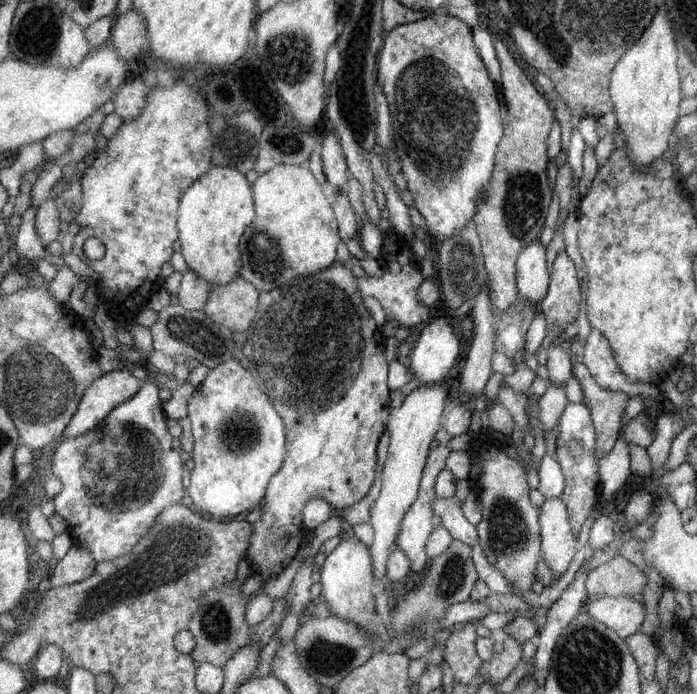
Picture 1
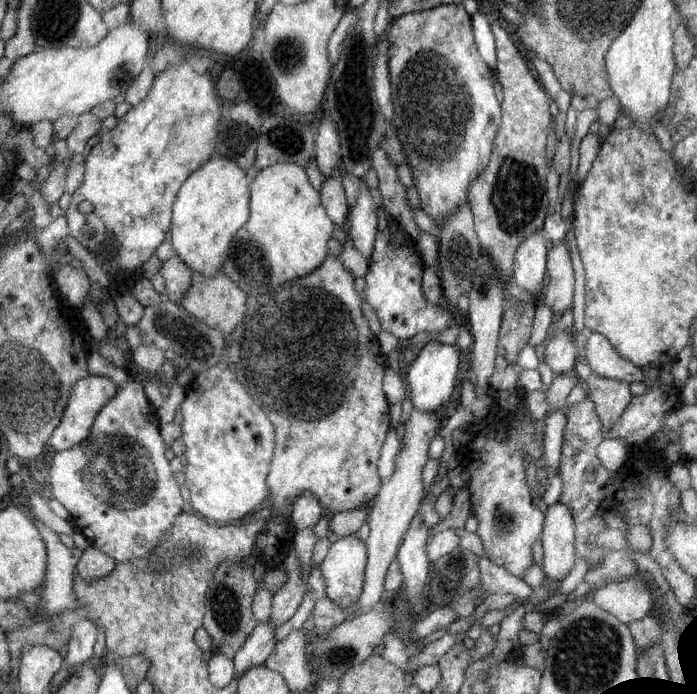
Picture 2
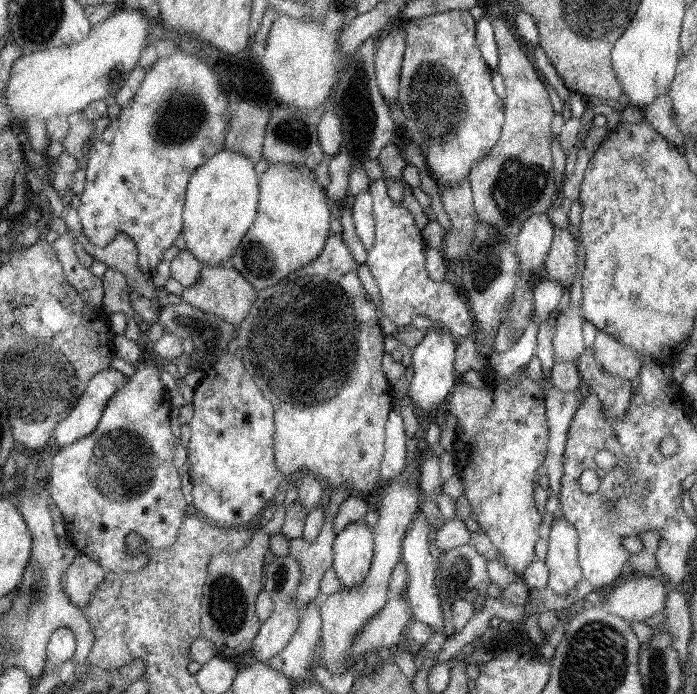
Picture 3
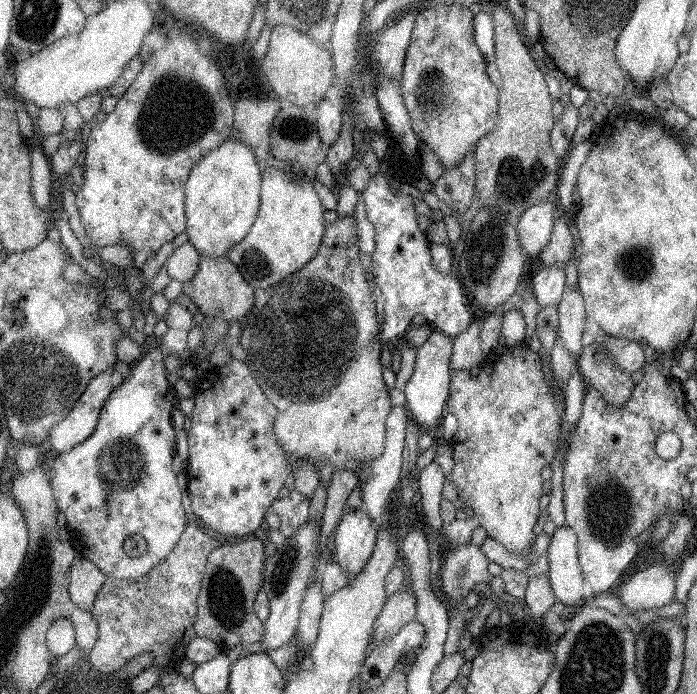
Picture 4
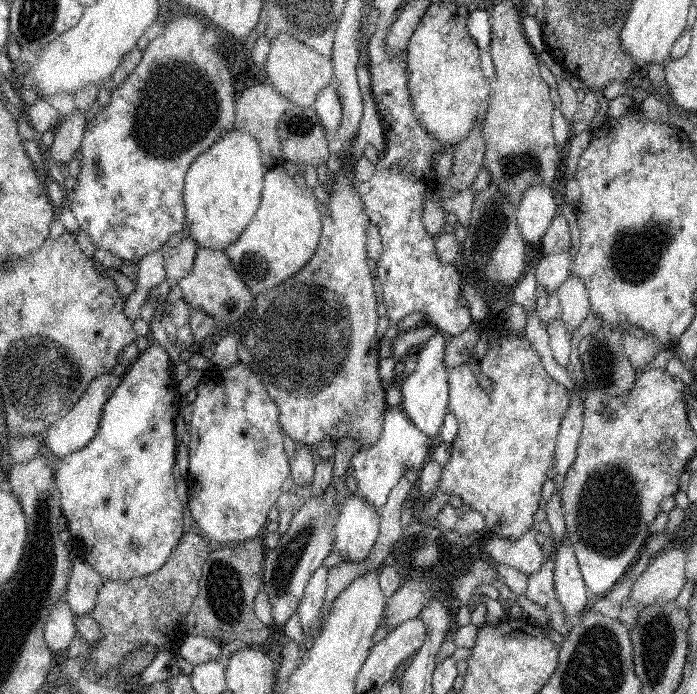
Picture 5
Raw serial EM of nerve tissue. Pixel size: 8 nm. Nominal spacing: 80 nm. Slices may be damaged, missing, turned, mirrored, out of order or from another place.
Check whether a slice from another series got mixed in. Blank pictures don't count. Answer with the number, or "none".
none

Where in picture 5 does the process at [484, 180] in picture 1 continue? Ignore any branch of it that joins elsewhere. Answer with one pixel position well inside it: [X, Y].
[451, 93]

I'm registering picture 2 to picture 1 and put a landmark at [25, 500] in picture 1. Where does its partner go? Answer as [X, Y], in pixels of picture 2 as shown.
[32, 501]

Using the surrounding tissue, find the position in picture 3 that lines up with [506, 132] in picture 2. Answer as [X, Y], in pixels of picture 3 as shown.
[511, 134]

